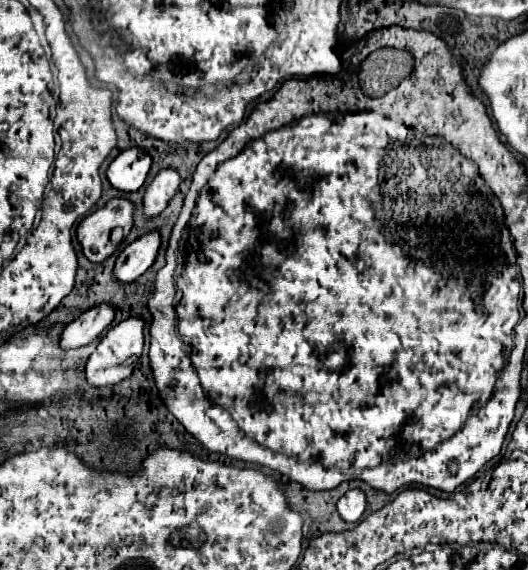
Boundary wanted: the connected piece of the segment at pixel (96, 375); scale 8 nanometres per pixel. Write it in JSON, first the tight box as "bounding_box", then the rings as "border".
{"bounding_box":[86,316,146,386],"border":[[[130,316],[108,330],[108,334],[96,346],[96,352],[86,362],[86,378],[94,386],[112,386],[126,376],[132,374],[144,346],[144,326],[146,320],[142,316]]]}

